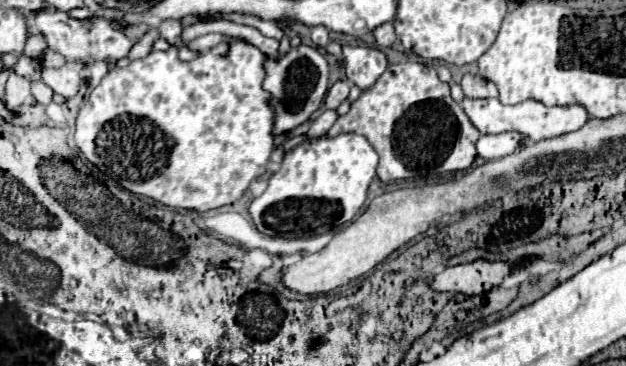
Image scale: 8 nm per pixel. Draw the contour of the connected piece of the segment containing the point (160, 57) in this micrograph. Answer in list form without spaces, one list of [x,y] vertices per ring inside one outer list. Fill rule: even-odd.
[[[214,33],[190,41],[190,47],[198,51],[220,41],[230,43],[226,57],[204,53],[184,63],[178,59],[178,49],[166,49],[152,51],[144,59],[108,71],[106,77],[88,91],[76,119],[74,139],[84,157],[124,189],[174,209],[208,211],[238,201],[250,183],[266,173],[274,151],[272,107],[268,105],[268,93],[262,89],[262,63],[266,55],[254,45]]]

